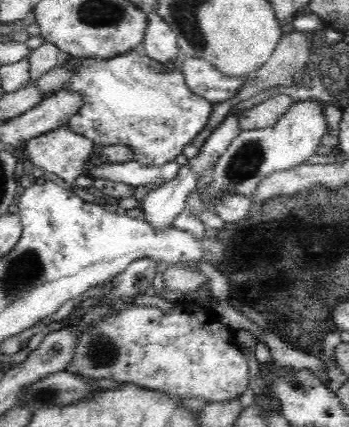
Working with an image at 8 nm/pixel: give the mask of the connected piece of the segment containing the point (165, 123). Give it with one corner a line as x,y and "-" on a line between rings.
140,48
107,59
88,60
65,88
59,89
81,92
85,98
84,105
69,117
66,125
89,138
95,147
123,144
133,148
133,160
141,165
163,165
175,160
208,124
215,105
190,91
180,67
175,71
159,71
155,66
154,60

